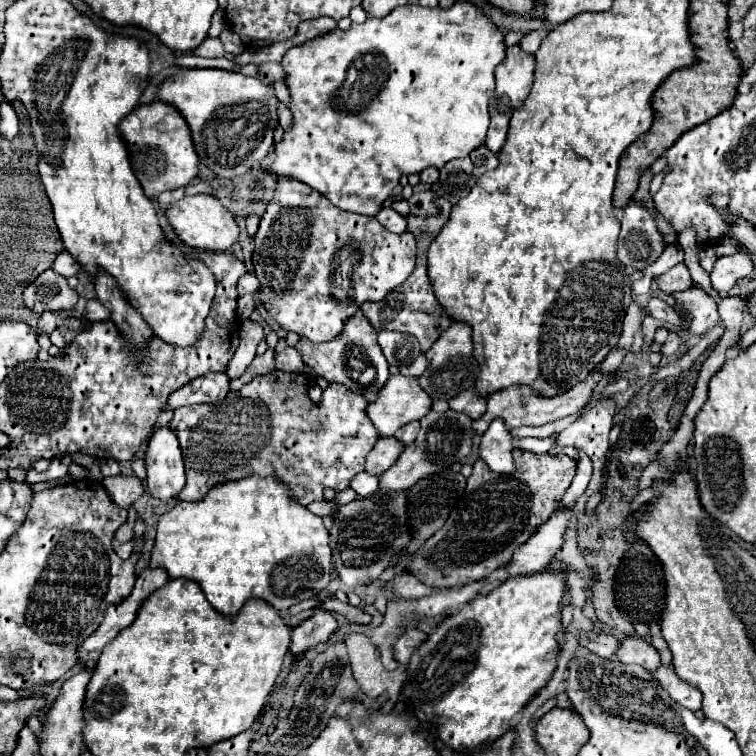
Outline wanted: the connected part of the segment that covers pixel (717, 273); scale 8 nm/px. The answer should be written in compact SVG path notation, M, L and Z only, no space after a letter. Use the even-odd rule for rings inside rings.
M745 253L719 257L711 271L711 285L719 293L727 293L739 279L753 273L753 261Z

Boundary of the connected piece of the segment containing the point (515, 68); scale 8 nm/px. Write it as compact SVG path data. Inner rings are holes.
M517 45L507 47L503 63L499 63L499 67L495 69L497 87L495 87L495 95L493 95L493 99L491 99L491 107L489 107L491 125L489 125L487 139L485 139L485 145L487 145L491 151L495 151L495 153L497 153L497 151L503 147L503 143L505 143L507 129L509 129L509 119L511 119L513 111L515 111L517 107L521 107L525 95L527 95L529 89L531 89L531 83L533 83L533 69L535 69L535 57L523 53Z

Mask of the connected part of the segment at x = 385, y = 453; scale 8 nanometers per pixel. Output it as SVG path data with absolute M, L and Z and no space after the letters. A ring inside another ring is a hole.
M381 437L365 459L365 471L369 475L379 477L397 461L401 451L403 451L403 445L395 437Z

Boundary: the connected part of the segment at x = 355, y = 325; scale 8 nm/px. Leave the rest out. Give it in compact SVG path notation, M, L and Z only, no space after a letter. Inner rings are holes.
M361 309L345 323L341 335L337 335L331 343L319 343L311 347L311 341L301 337L295 349L301 353L303 363L313 367L319 377L323 377L329 383L343 383L351 391L363 395L367 401L373 401L377 397L377 391L389 379L389 363L379 351L377 331L371 327Z

